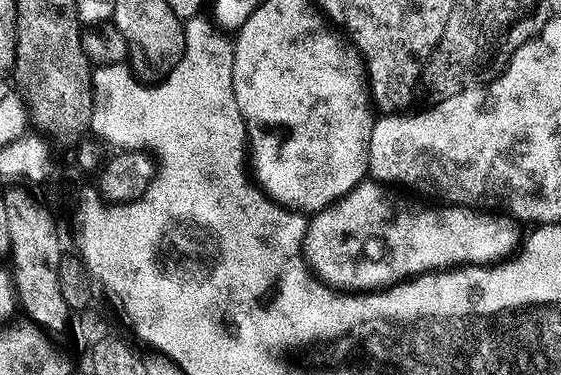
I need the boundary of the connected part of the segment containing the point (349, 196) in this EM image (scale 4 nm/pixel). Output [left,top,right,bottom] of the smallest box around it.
[301,179,519,295]

